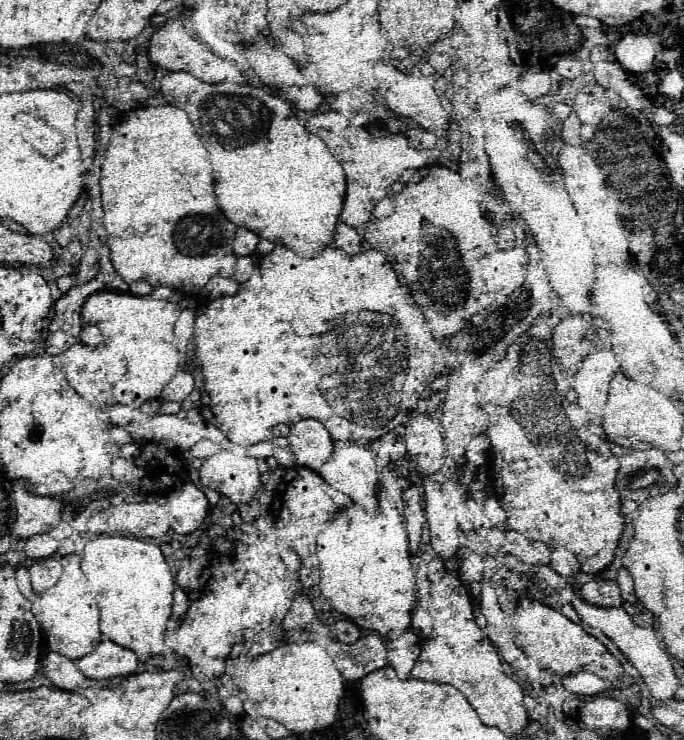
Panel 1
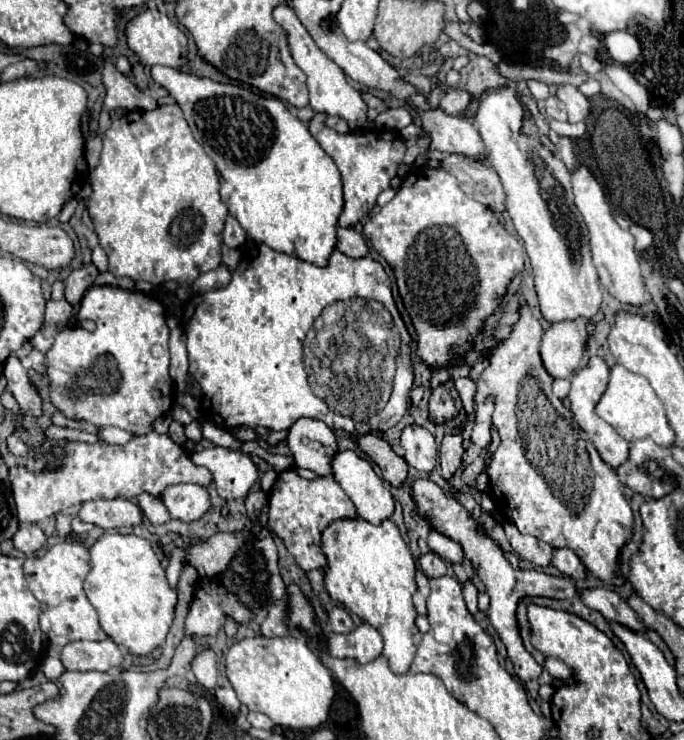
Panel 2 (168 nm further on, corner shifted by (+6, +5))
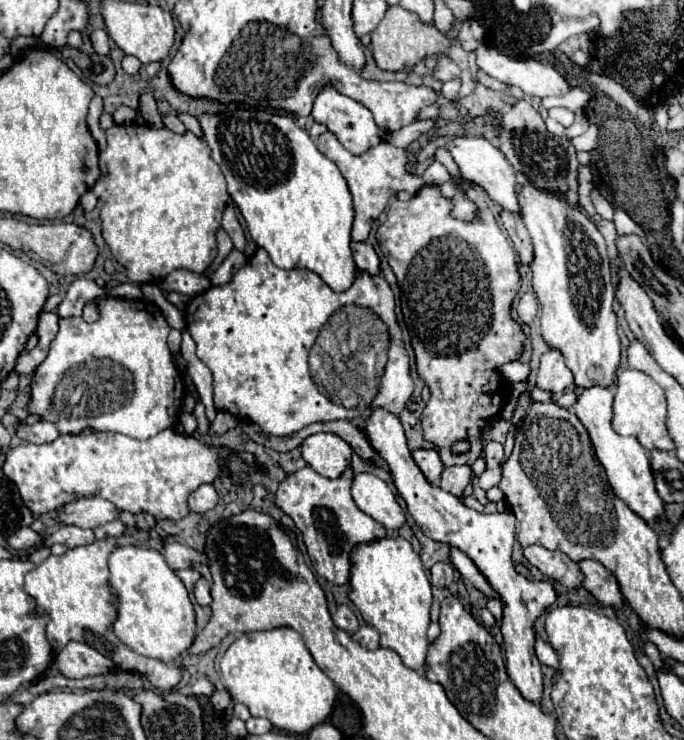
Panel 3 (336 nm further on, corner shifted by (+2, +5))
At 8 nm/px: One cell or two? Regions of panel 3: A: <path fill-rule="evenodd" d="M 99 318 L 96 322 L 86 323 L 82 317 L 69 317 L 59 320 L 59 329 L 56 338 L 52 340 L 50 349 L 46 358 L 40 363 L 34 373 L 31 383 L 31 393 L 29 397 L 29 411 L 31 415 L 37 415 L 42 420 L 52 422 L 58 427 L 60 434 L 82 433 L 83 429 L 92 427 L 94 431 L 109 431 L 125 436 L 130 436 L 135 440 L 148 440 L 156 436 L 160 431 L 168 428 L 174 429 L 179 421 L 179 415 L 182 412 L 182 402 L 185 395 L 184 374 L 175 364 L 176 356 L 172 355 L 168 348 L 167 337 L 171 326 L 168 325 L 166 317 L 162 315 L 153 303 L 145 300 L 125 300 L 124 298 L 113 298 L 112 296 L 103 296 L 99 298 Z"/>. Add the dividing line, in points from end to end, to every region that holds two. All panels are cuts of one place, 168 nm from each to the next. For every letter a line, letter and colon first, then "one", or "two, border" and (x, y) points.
A: one

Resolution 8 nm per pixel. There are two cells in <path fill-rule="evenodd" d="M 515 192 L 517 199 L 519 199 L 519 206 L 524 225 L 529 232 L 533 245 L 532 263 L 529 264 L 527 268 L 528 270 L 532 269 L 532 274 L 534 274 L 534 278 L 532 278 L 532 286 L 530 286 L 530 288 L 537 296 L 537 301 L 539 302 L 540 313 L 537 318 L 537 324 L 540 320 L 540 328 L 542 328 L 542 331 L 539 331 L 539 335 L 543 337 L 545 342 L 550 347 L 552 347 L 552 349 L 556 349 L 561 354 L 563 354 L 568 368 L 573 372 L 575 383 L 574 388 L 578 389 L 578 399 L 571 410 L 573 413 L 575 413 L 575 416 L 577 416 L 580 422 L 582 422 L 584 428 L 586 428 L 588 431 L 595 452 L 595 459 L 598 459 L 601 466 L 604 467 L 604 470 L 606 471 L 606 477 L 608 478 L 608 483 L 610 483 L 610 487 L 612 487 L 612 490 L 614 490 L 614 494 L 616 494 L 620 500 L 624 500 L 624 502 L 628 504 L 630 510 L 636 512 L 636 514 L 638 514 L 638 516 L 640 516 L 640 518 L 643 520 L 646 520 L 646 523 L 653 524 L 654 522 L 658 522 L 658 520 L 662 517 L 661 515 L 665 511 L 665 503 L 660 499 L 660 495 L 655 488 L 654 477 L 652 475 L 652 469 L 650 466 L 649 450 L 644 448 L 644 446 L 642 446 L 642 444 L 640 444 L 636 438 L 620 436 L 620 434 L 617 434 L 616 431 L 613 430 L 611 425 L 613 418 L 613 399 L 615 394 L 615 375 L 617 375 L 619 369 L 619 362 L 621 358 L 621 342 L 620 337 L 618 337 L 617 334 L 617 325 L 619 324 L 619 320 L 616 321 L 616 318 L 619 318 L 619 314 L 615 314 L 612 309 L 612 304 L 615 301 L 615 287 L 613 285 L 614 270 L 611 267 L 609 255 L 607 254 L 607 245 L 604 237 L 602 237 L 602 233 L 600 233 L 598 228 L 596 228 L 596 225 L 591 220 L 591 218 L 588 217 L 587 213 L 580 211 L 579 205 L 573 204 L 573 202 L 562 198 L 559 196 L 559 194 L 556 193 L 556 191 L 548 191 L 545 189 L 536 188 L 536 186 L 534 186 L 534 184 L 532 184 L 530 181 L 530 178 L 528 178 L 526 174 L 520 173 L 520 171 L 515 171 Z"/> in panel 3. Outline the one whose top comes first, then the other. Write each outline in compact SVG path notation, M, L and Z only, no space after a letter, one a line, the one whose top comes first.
M515 171L515 192L519 199L524 225L533 245L532 263L527 268L532 269L534 274L530 288L539 302L540 313L537 324L540 320L540 328L542 328L539 335L552 349L563 354L568 368L573 372L574 388L614 386L621 358L621 342L617 334L619 320L616 321L619 314L615 314L612 309L615 301L614 270L602 233L587 213L580 211L579 205L562 198L556 191L536 188L530 178L520 171Z
M597 385L583 389L578 388L578 399L571 410L588 431L595 452L595 459L598 459L601 466L604 467L608 483L614 490L614 494L620 500L624 500L630 510L646 520L646 523L653 524L662 517L665 503L660 499L655 488L649 450L644 448L636 438L620 436L612 428L614 394L614 386Z

